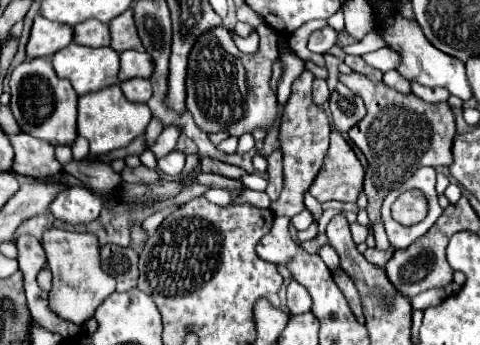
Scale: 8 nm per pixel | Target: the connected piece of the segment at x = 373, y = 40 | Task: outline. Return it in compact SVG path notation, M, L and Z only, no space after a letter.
M375 31L369 32L363 40L358 41L352 45L343 47L343 51L346 54L363 55L380 48L386 47L385 41L375 33Z

